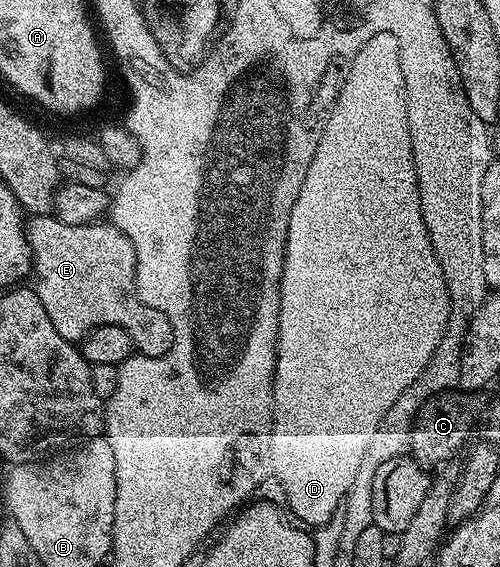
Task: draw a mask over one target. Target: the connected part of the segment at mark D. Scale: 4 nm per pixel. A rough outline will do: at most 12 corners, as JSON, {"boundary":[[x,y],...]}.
{"boundary":[[393,32],[284,243],[271,475],[327,526],[452,303]]}

